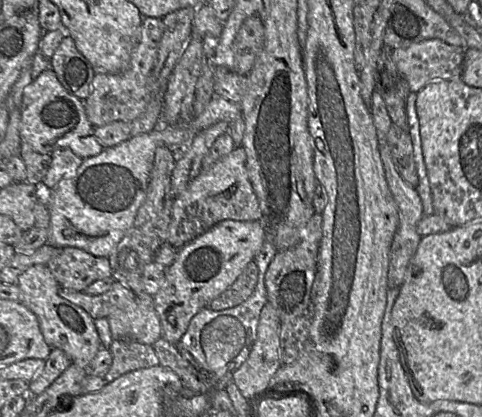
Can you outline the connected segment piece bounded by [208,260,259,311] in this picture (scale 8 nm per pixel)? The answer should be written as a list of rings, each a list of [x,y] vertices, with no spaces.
[[[255,260],[251,261],[236,281],[214,299],[208,308],[219,311],[235,307],[247,300],[254,292],[259,276]]]

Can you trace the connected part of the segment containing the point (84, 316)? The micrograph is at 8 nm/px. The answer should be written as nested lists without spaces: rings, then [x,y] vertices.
[[[34,265],[28,268],[19,276],[16,284],[21,290],[21,301],[19,302],[24,304],[37,316],[46,343],[52,348],[63,350],[71,359],[72,363],[85,369],[102,348],[102,343],[95,326],[95,320],[91,315],[82,307],[60,295],[60,285],[46,265]]]

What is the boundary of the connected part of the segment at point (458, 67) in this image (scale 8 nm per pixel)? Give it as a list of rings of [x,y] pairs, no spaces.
[[[429,39],[406,48],[391,49],[389,56],[400,75],[407,81],[410,93],[417,93],[431,82],[460,78],[465,51],[465,48],[449,45],[440,39]]]

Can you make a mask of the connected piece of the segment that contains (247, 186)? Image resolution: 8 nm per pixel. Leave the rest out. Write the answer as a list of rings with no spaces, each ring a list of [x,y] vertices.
[[[242,145],[236,146],[210,168],[200,171],[174,199],[167,241],[179,250],[224,220],[259,221],[262,216],[247,170],[245,149]]]

